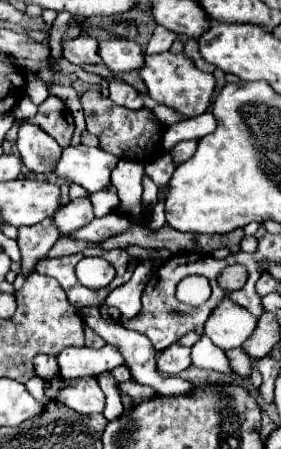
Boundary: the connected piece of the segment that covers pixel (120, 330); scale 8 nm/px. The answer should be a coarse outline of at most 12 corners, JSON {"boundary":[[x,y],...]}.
{"boundary":[[95,306],[85,324],[119,348],[131,378],[161,394],[185,394],[191,382],[161,376],[143,334],[107,322]]}

